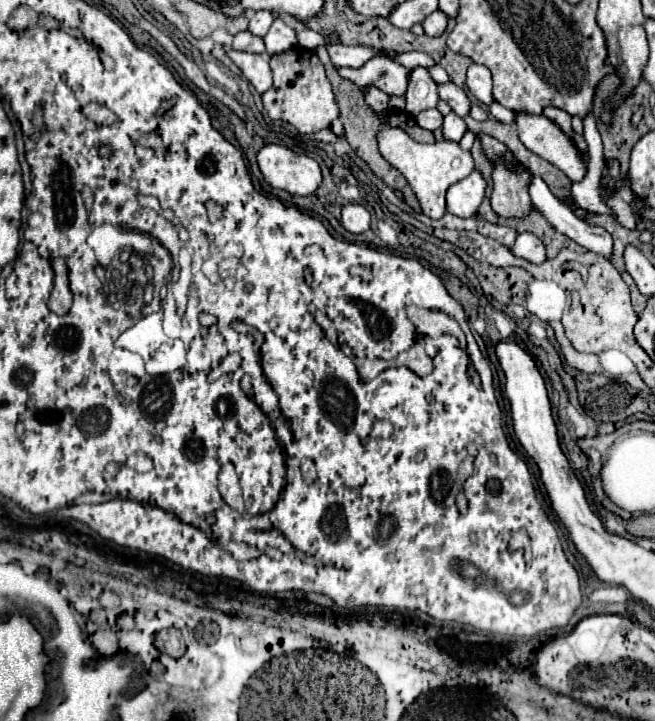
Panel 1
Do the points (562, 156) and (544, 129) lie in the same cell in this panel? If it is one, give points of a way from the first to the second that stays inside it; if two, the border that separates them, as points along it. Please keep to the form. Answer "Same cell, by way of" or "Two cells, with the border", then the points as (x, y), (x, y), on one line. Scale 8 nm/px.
Same cell, by way of (550, 144)

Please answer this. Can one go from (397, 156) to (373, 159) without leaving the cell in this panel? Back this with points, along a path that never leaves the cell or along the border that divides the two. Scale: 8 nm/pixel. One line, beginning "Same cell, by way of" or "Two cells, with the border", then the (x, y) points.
Two cells, with the border (385, 124), (383, 129), (376, 132), (378, 150), (408, 181), (410, 188), (414, 191), (420, 203), (421, 212)

